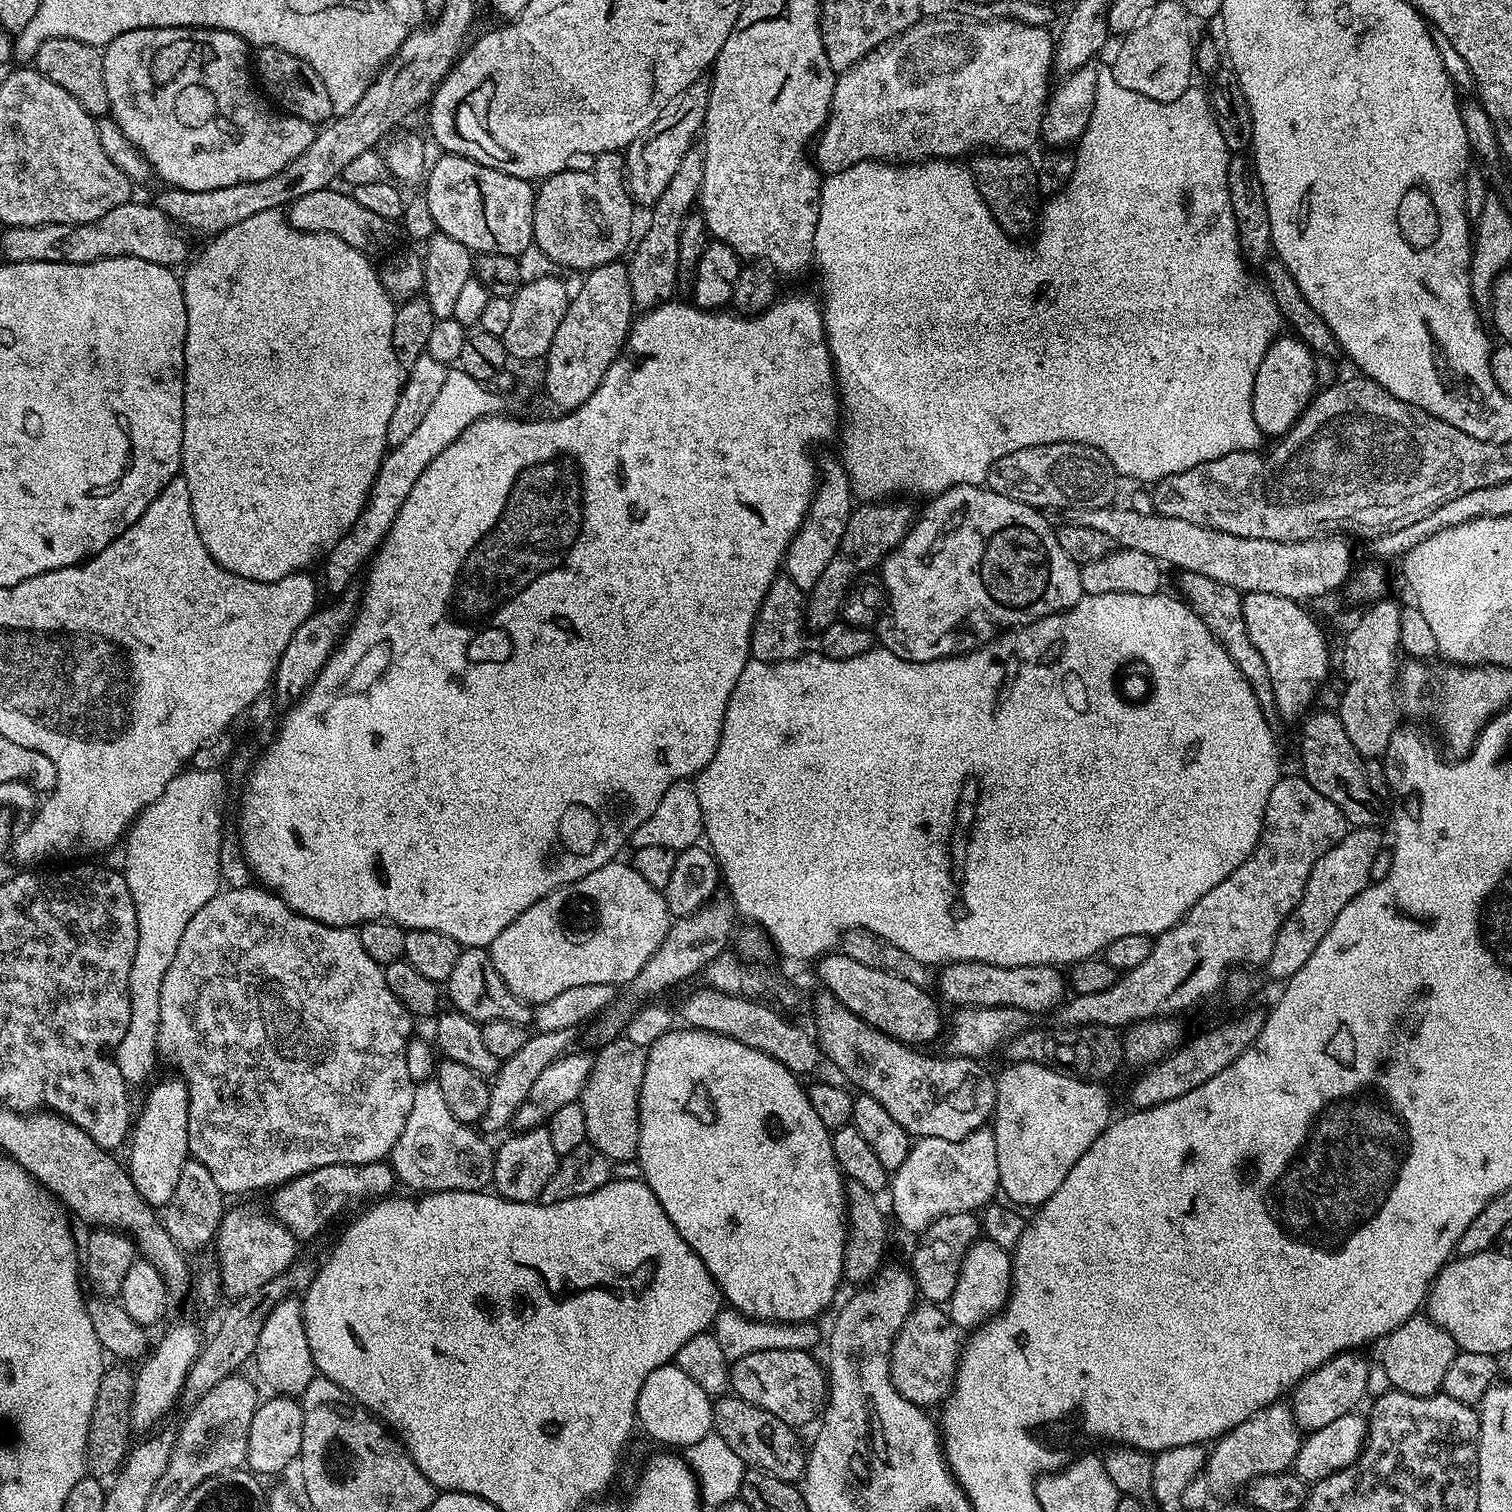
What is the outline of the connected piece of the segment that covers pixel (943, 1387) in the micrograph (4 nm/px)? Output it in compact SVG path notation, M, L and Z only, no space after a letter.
M917 1318L909 1319L906 1327L897 1336L892 1345L890 1359L892 1362L892 1385L915 1404L929 1406L939 1405L944 1397L952 1391L958 1361L960 1359L960 1347L962 1344L961 1329L949 1327L948 1344L952 1348L936 1348L940 1344L938 1337L932 1333L928 1324L923 1324Z

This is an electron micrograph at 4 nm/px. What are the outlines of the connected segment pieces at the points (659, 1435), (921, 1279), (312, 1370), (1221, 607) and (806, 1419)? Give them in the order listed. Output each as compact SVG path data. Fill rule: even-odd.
M674 1362L663 1364L652 1370L642 1382L636 1403L637 1423L652 1439L664 1444L662 1446L685 1449L710 1434L711 1421L705 1413L696 1416L686 1414L686 1400L705 1399L705 1396L701 1387Z
M955 1212L938 1218L924 1229L916 1249L912 1252L910 1273L916 1282L916 1291L921 1297L933 1300L941 1306L947 1305L954 1294L954 1286L958 1280L960 1267L969 1246L975 1244L981 1235L981 1221L971 1212Z
M294 1298L278 1301L270 1310L265 1322L262 1323L254 1363L256 1362L261 1378L272 1387L273 1393L296 1398L304 1393L306 1386L310 1386L310 1382L318 1373L312 1351L306 1342L301 1301L292 1299Z
M1180 572L1179 591L1189 608L1202 618L1202 622L1216 636L1217 640L1224 645L1230 654L1230 658L1242 670L1242 678L1250 682L1250 690L1254 690L1254 698L1258 698L1258 706L1262 706L1262 714L1269 722L1276 722L1281 719L1280 711L1275 702L1274 682L1270 678L1270 670L1266 661L1262 659L1262 653L1258 646L1250 642L1250 634L1246 630L1246 618L1242 618L1243 595L1230 585L1216 581L1214 578L1206 578L1206 574L1194 574L1193 572Z
M783 1348L782 1350L758 1350L754 1354L746 1354L742 1358L731 1361L730 1388L735 1395L770 1414L774 1418L782 1418L782 1422L791 1428L803 1429L803 1424L815 1421L821 1415L828 1394L828 1381L825 1369L812 1357L811 1351L802 1348Z

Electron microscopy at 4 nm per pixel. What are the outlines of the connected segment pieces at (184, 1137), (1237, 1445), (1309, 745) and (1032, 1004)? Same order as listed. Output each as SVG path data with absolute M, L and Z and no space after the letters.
M173 1078L173 1080L160 1080L148 1092L148 1097L144 1100L144 1105L140 1108L140 1114L135 1117L130 1128L130 1145L132 1153L126 1159L128 1176L134 1182L138 1194L147 1204L153 1208L163 1209L172 1200L174 1186L178 1182L178 1177L182 1166L190 1158L188 1150L188 1087L183 1080Z
M1277 1402L1259 1408L1250 1419L1234 1426L1211 1445L1206 1456L1206 1479L1213 1497L1232 1498L1236 1491L1247 1489L1254 1478L1262 1474L1287 1472L1295 1465L1302 1443L1302 1429L1287 1403Z
M1312 710L1303 717L1304 725L1300 728L1300 756L1304 759L1302 775L1305 780L1330 798L1338 810L1347 818L1349 825L1357 828L1375 828L1383 825L1385 801L1370 790L1370 782L1366 782L1364 773L1365 757L1354 750L1354 742L1350 742L1346 734L1346 726L1340 721L1339 715L1332 712L1316 712Z
M967 960L957 964L945 964L939 969L939 995L952 1003L952 1006L970 1008L1018 1008L1029 1014L1059 1009L1065 1003L1066 976L1059 967L1042 966L994 966L977 960Z

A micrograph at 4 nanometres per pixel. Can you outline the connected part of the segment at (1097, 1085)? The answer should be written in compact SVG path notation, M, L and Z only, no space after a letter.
M1012 1062L1007 1067L1001 1076L995 1077L996 1110L990 1121L998 1150L999 1191L1005 1192L1013 1205L1035 1210L1047 1202L1062 1182L1066 1182L1066 1174L1070 1174L1078 1158L1082 1158L1082 1154L1086 1154L1092 1143L1108 1129L1114 1119L1112 1100L1103 1083L1071 1075L1047 1064Z

